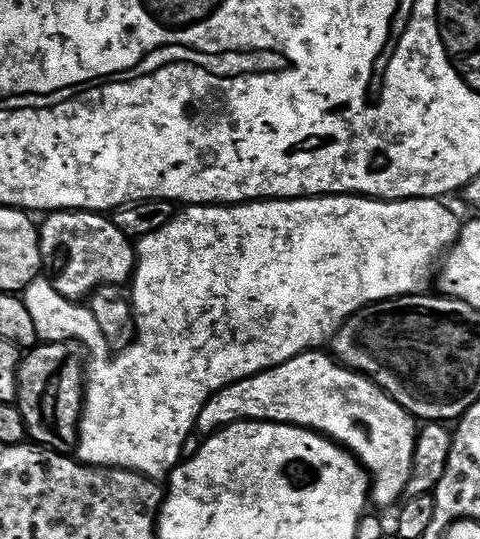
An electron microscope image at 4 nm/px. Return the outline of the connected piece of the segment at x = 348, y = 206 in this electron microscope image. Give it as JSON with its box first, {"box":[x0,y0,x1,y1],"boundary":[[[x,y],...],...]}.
{"box":[21,193,463,479],"boundary":[[[335,193],[329,197],[291,197],[289,199],[267,199],[264,201],[247,201],[236,205],[187,205],[179,208],[174,216],[169,221],[165,221],[158,229],[153,229],[150,233],[143,237],[137,238],[136,241],[136,260],[134,263],[134,275],[132,284],[128,289],[128,300],[133,306],[135,327],[137,329],[137,336],[130,344],[126,345],[121,351],[112,352],[112,346],[106,341],[104,332],[100,331],[100,324],[96,323],[96,318],[85,304],[70,301],[64,295],[60,295],[60,291],[56,291],[54,282],[47,279],[45,276],[39,275],[28,288],[21,294],[22,301],[28,307],[28,315],[32,315],[32,323],[36,323],[36,331],[39,338],[46,341],[77,341],[82,346],[83,350],[88,351],[88,364],[84,374],[84,400],[82,402],[82,422],[78,424],[78,444],[76,446],[77,460],[84,465],[99,465],[105,469],[130,469],[133,473],[142,473],[145,477],[152,477],[155,479],[162,479],[173,470],[174,466],[183,460],[184,452],[182,448],[186,445],[186,440],[190,437],[190,432],[195,432],[198,416],[204,407],[204,403],[216,391],[220,391],[224,387],[228,387],[232,383],[236,383],[240,379],[248,379],[257,373],[268,371],[272,367],[276,367],[280,363],[288,363],[288,359],[292,359],[301,353],[309,353],[317,350],[325,343],[333,342],[334,333],[341,325],[346,322],[354,313],[359,313],[365,305],[375,305],[378,301],[391,301],[393,297],[409,297],[411,293],[420,293],[431,288],[432,282],[436,277],[436,270],[439,268],[440,262],[449,253],[455,241],[458,240],[458,232],[462,230],[463,222],[458,221],[458,217],[452,210],[446,206],[447,202],[442,199],[435,199],[432,197],[417,197],[416,199],[404,199],[403,201],[379,201],[377,197],[360,197],[357,195],[347,195],[344,193]]]}

